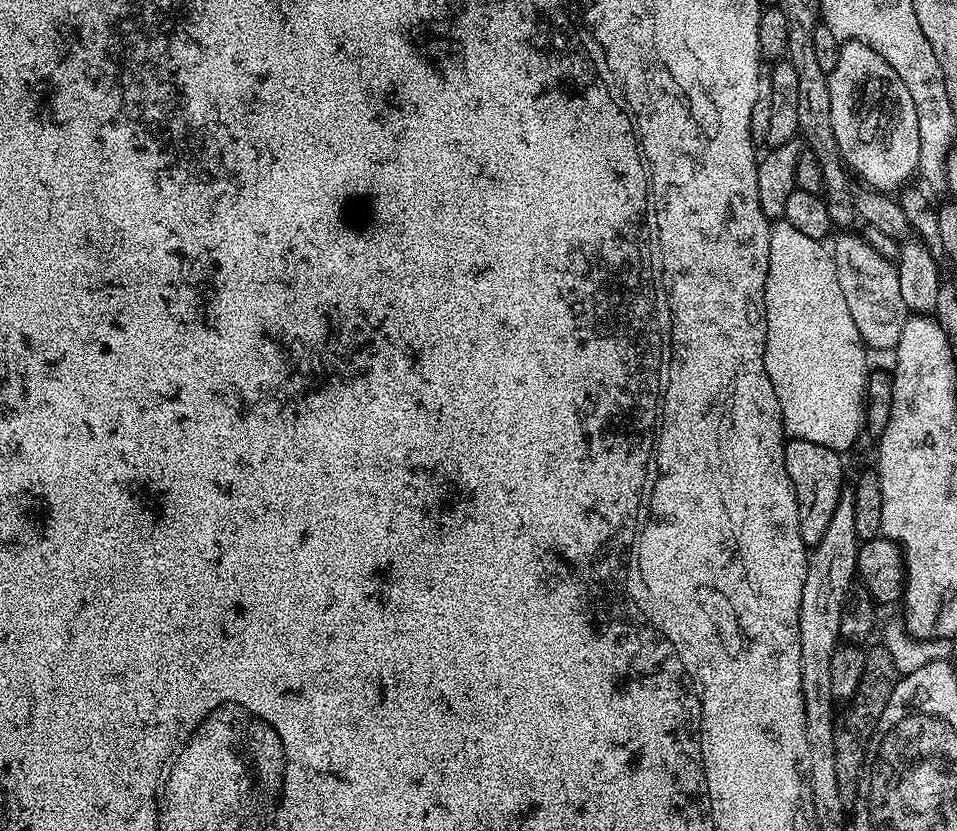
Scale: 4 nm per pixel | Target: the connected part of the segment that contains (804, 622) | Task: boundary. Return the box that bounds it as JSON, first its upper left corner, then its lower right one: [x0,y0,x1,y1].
[799,489,860,708]

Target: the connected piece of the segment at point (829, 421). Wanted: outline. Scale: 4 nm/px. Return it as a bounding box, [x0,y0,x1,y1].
[762,218,870,454]

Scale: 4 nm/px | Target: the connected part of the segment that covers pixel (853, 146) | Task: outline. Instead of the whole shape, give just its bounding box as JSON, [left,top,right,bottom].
[828,40,919,194]

